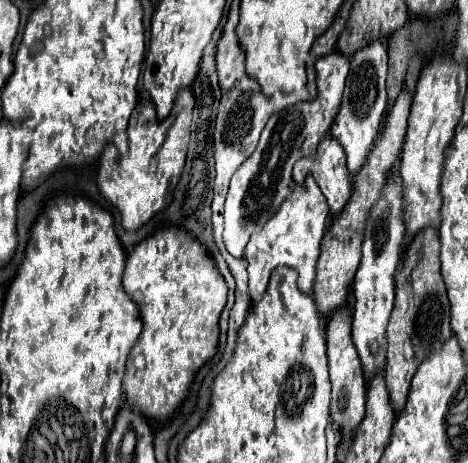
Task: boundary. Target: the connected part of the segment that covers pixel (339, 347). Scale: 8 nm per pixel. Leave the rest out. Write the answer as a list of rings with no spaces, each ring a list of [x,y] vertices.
[[[341,307],[327,323],[327,355],[329,355],[329,373],[333,383],[331,399],[331,419],[343,433],[353,433],[365,415],[365,377],[359,363],[357,349],[351,341],[351,309]]]

